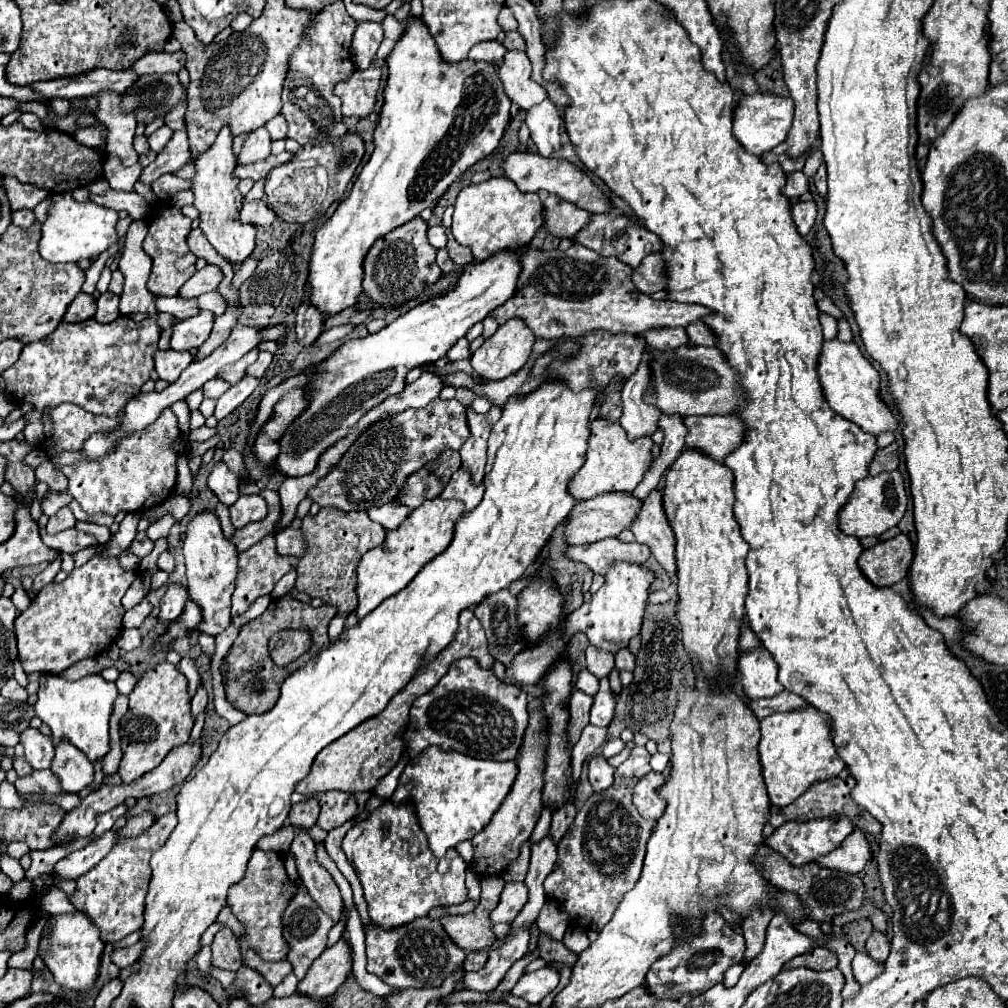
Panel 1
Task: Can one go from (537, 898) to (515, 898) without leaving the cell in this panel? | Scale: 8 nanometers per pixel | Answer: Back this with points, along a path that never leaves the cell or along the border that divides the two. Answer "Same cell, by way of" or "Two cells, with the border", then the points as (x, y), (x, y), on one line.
Two cells, with the border (510, 924), (521, 913), (522, 907), (525, 907), (528, 899), (528, 889), (526, 889), (525, 881)

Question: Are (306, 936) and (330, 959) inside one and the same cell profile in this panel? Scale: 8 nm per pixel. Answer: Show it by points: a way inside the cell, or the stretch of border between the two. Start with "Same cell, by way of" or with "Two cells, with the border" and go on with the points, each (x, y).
Two cells, with the border (300, 981), (309, 971), (311, 964), (328, 948)

